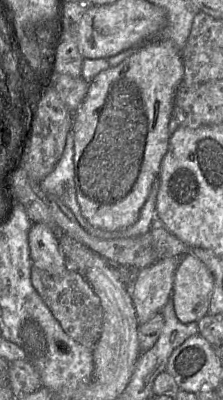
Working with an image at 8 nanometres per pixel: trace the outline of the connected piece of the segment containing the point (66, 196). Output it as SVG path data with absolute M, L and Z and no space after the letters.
M70 130L60 160L54 170L39 183L39 190L59 197L78 221L87 221L77 201L74 176L74 134Z

